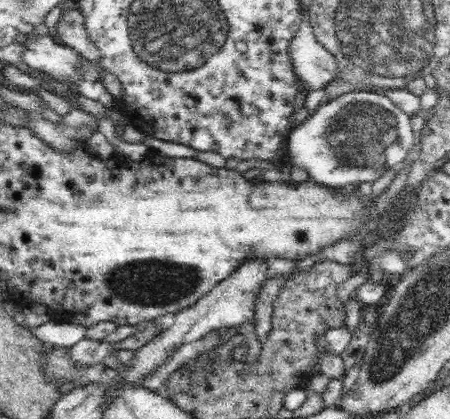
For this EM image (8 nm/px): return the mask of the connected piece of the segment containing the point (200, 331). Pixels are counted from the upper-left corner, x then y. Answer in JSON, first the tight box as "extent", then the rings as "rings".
{"extent":[121,254,270,383],"rings":[[[248,254],[238,266],[234,268],[232,274],[218,283],[206,296],[203,296],[196,302],[194,308],[182,309],[175,314],[175,320],[156,341],[150,342],[150,345],[144,347],[136,353],[132,364],[129,367],[121,367],[122,373],[130,381],[139,383],[139,376],[161,363],[168,356],[172,356],[172,350],[182,346],[185,342],[199,339],[201,336],[212,332],[214,329],[223,329],[226,327],[238,327],[243,320],[253,322],[253,302],[256,296],[253,296],[253,290],[262,282],[267,273],[270,257],[261,256],[261,254]]]}

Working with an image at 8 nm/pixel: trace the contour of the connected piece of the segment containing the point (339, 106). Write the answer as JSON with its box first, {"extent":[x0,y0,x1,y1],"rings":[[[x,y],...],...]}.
{"extent":[288,92,415,191],"rings":[[[344,92],[330,99],[315,98],[316,110],[311,109],[304,122],[290,129],[288,162],[291,168],[305,172],[311,181],[332,191],[356,190],[371,186],[390,168],[401,165],[409,154],[415,139],[411,116],[384,95],[372,92]]]}

